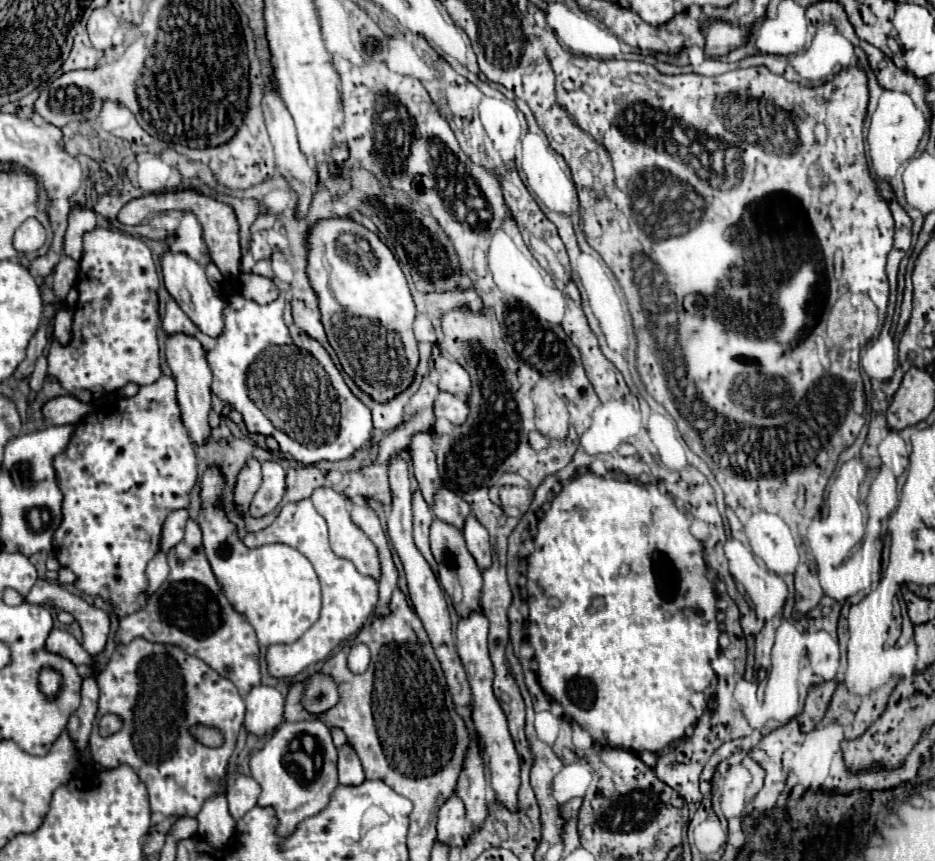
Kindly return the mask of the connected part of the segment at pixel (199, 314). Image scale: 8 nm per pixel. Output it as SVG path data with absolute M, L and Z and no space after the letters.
M166 252L162 254L162 276L164 276L164 284L166 290L170 292L170 296L178 302L178 306L182 308L182 312L200 328L200 332L218 338L224 330L224 308L226 308L226 300L224 296L214 290L204 274L204 268L194 262L192 258L188 258L186 254L176 254L176 252Z

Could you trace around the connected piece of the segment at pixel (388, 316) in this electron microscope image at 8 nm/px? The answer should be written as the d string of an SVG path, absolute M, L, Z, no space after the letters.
M350 218L320 220L308 234L308 248L308 276L318 296L330 346L338 354L344 372L356 382L356 386L364 394L368 394L374 402L390 402L414 382L418 366L418 342L412 332L416 306L398 260L374 232Z

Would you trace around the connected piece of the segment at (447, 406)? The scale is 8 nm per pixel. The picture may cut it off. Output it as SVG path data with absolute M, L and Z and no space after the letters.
M440 392L436 402L434 402L434 412L436 412L438 418L446 418L452 424L460 426L468 420L468 402L460 400L460 396Z

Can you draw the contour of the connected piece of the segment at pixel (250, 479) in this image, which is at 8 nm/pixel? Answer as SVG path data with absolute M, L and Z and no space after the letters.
M248 460L246 466L240 470L236 476L236 486L234 486L234 508L240 516L244 516L250 508L250 502L262 482L260 474L260 462L258 460Z

